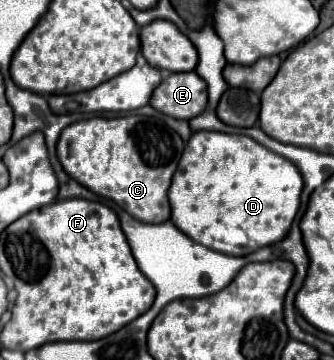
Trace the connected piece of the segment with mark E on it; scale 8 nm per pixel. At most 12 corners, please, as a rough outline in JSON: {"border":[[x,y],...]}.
{"border":[[195,71],[171,73],[151,107],[189,121],[207,107],[207,85]]}

